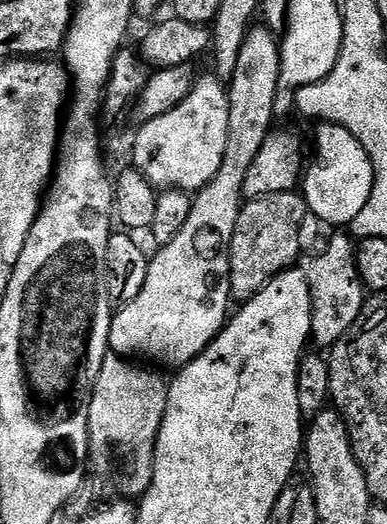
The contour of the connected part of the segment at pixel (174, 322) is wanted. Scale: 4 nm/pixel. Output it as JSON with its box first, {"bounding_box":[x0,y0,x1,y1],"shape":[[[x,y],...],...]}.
{"bounding_box":[109,26,281,366],"shape":[[[265,26],[251,27],[244,38],[244,46],[240,46],[236,74],[232,74],[228,81],[230,109],[224,162],[220,162],[216,178],[193,197],[192,214],[188,214],[188,222],[184,222],[180,234],[176,234],[170,244],[161,245],[155,256],[153,253],[144,290],[113,313],[109,346],[113,355],[185,366],[226,327],[232,305],[230,243],[232,234],[236,234],[236,218],[240,218],[244,203],[244,178],[248,178],[256,154],[260,154],[275,127],[274,107],[280,97],[281,57],[279,37]]]}

